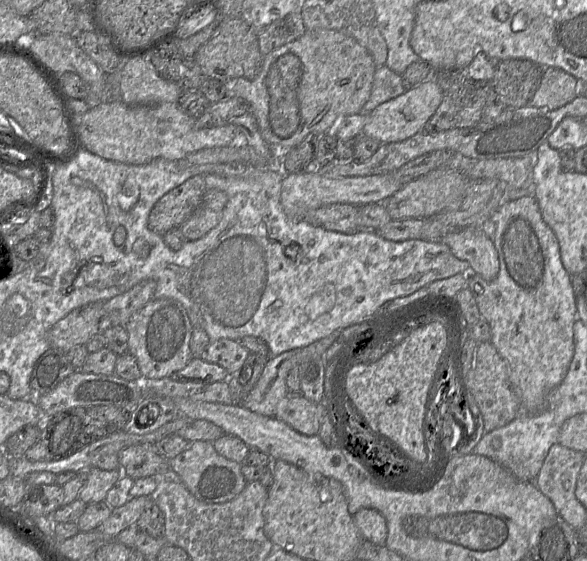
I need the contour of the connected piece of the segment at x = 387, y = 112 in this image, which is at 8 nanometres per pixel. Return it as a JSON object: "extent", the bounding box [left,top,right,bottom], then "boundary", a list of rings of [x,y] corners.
{"extent":[362,78,441,144],"boundary":[[[428,78],[396,98],[376,107],[368,115],[368,122],[363,128],[362,136],[377,140],[381,144],[408,139],[421,131],[423,125],[436,112],[441,101],[440,87],[432,78]]]}

